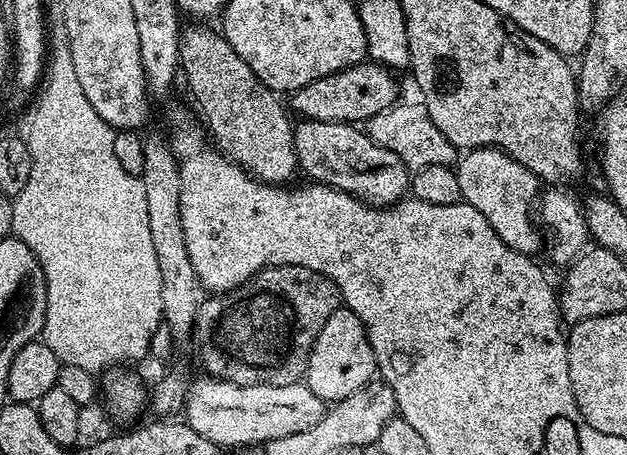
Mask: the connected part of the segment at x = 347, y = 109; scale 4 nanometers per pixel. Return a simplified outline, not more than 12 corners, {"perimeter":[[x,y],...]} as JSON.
{"perimeter":[[362,62],[292,93],[298,117],[364,122],[398,103],[396,75]]}

